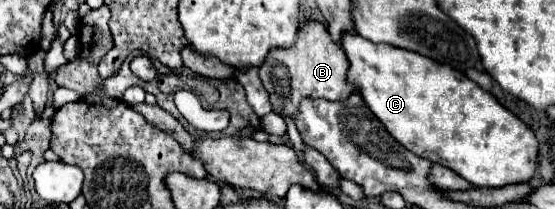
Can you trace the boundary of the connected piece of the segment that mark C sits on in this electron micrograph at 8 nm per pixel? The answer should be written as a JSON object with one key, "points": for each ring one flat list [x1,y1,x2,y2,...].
{"points":[[346,34,346,38,342,40,342,48,350,60,348,80,362,92,364,102,386,126,390,136,406,150,430,162,448,166,472,186,500,188,508,184,530,182,534,178,538,166,538,140,530,126,508,112,490,92,480,88,462,72,420,54,398,50,388,44,372,44,366,38,352,34]]}

